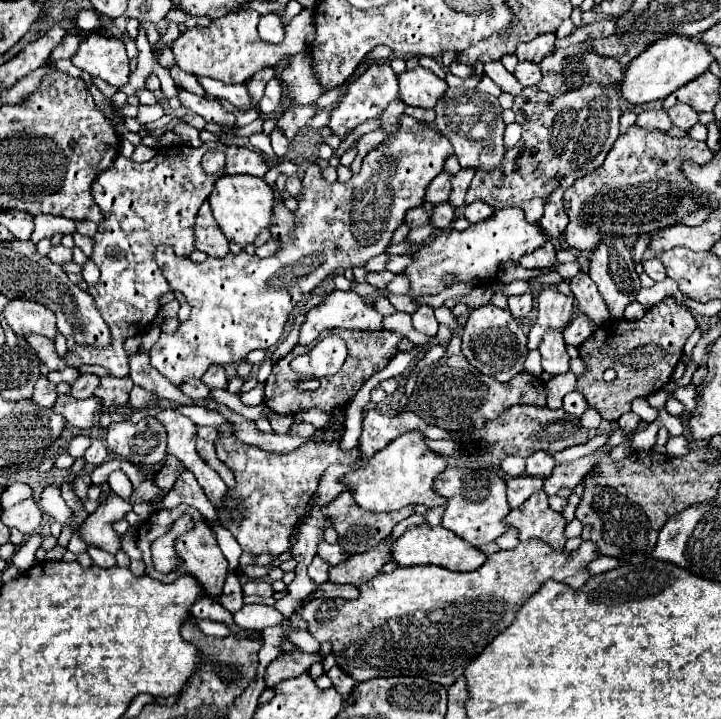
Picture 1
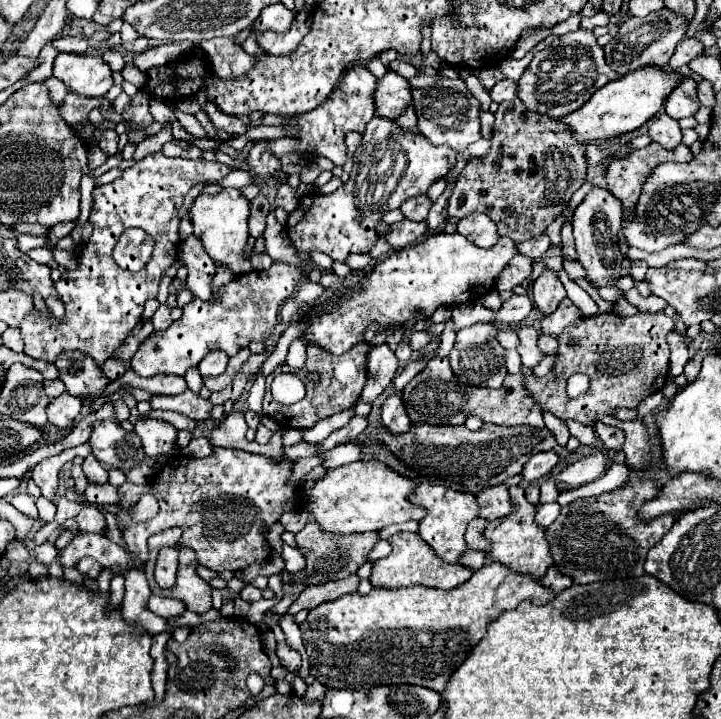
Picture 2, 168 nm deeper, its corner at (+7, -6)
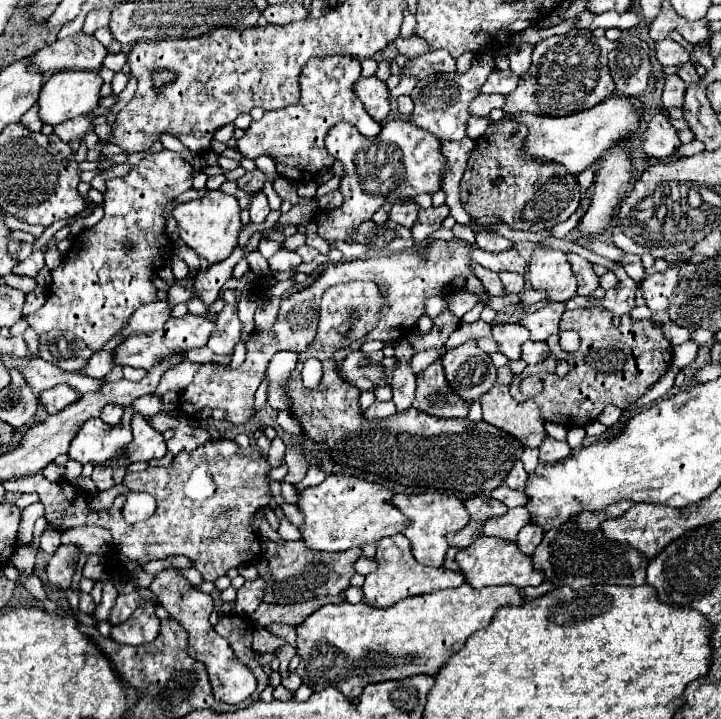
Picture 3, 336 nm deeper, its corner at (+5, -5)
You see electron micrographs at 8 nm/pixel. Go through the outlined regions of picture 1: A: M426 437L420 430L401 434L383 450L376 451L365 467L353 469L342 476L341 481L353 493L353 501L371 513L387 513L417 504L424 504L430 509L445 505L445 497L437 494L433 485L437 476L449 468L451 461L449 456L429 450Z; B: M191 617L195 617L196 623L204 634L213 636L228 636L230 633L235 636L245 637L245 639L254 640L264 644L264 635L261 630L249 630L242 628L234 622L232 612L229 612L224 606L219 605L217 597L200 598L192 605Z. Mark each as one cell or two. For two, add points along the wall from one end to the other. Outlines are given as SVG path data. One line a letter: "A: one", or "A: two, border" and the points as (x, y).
A: one
B: two, border (197, 619), (204, 618), (219, 621), (230, 632)

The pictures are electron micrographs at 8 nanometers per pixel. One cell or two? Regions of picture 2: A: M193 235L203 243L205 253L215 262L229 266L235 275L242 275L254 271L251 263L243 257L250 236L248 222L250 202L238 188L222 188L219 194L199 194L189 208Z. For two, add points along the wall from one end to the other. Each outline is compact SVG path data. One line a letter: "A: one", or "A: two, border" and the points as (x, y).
A: one

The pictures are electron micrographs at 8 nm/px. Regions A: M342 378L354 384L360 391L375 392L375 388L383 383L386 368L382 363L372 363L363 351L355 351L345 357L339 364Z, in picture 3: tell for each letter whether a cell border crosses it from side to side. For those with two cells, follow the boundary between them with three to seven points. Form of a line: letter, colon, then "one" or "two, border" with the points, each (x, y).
A: one

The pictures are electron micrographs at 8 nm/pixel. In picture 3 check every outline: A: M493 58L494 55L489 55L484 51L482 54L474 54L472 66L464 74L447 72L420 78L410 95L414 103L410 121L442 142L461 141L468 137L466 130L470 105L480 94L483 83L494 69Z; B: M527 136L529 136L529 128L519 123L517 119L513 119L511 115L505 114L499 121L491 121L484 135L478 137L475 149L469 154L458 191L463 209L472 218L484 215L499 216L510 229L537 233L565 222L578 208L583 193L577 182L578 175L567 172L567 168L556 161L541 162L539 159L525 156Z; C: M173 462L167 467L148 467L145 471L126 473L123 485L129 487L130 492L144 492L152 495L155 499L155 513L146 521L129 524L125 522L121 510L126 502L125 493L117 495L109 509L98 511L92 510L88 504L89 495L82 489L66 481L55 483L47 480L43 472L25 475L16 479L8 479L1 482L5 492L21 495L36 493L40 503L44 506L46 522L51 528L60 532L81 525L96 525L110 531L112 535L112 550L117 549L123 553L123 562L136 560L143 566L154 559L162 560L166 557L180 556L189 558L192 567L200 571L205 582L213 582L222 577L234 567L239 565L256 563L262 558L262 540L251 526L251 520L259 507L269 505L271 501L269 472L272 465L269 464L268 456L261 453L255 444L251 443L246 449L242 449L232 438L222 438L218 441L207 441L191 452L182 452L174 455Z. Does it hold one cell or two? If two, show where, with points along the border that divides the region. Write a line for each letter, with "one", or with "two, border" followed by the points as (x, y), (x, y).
A: one
B: one
C: one

